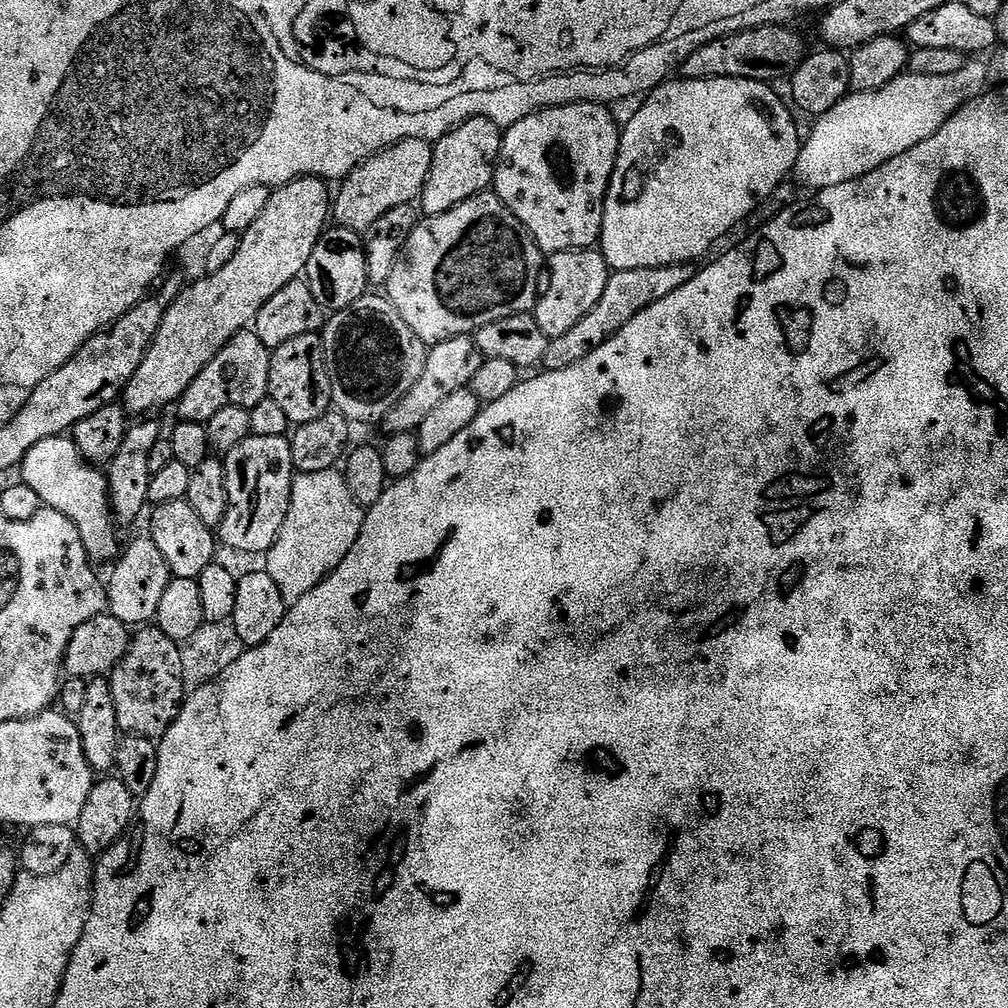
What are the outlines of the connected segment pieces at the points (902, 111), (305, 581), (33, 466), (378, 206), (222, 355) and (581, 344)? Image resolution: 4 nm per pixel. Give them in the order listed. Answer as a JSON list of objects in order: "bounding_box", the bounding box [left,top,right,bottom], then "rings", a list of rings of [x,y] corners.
[{"bounding_box":[794,62,989,190],"rings":[[[965,62],[961,70],[954,74],[939,75],[938,77],[905,74],[894,78],[886,86],[875,88],[869,92],[853,91],[845,100],[838,102],[834,110],[822,114],[815,121],[812,133],[803,137],[798,154],[798,162],[794,169],[795,179],[800,179],[808,190],[819,190],[830,186],[842,186],[842,182],[850,182],[878,170],[890,158],[898,158],[898,154],[906,154],[918,142],[926,142],[954,113],[964,104],[976,99],[989,87],[987,63],[972,64]]]},{"bounding_box":[266,472,366,601],"rings":[[[308,472],[292,481],[292,505],[273,548],[266,553],[268,571],[289,601],[314,590],[356,546],[366,523],[366,512],[347,475],[340,472]]]},{"bounding_box":[23,435,110,522],"rings":[[[67,435],[51,436],[35,444],[24,455],[23,483],[38,494],[41,503],[51,511],[61,512],[77,522],[84,522],[88,508],[104,508],[104,494],[110,490],[110,480],[95,463],[89,463],[80,453],[75,441]]]},{"bounding_box":[335,140,433,234],"rings":[[[403,140],[364,161],[339,185],[340,193],[335,193],[335,223],[364,234],[367,228],[375,229],[377,222],[390,214],[394,206],[419,201],[431,174],[433,155],[433,145],[427,140]]]},{"bounding_box":[180,330,273,424],"rings":[[[245,330],[232,339],[224,349],[194,378],[190,394],[180,397],[181,421],[189,420],[204,424],[226,407],[253,409],[256,404],[269,399],[270,370],[272,369],[273,349],[265,346],[255,330]]]},{"bounding_box":[543,264,693,372],"rings":[[[687,264],[625,272],[613,271],[608,279],[606,294],[600,299],[598,306],[594,306],[594,310],[590,310],[590,314],[586,314],[586,318],[582,318],[582,322],[574,326],[574,330],[566,330],[566,334],[551,339],[543,367],[553,372],[566,366],[574,366],[574,362],[582,362],[582,358],[589,356],[598,345],[604,344],[615,332],[622,330],[626,322],[633,320],[639,312],[646,310],[654,302],[666,298],[666,294],[674,294],[674,290],[686,286],[686,282],[690,282],[693,275],[693,269]]]}]

